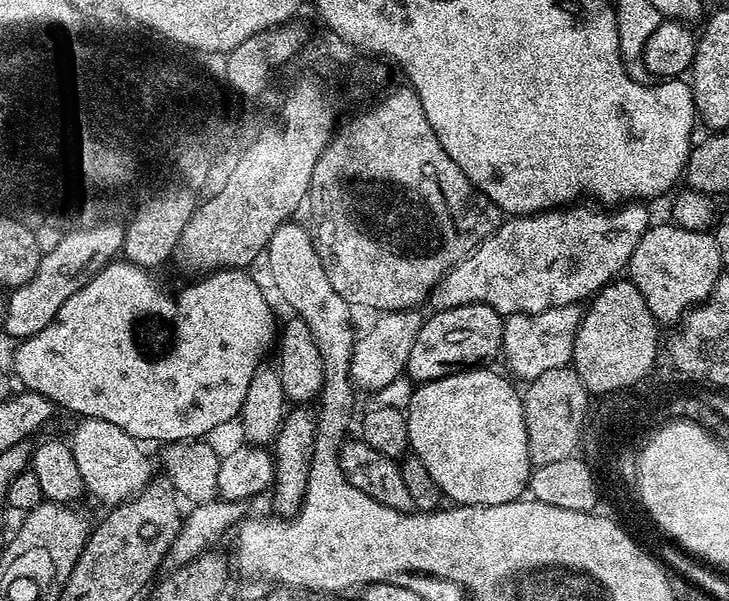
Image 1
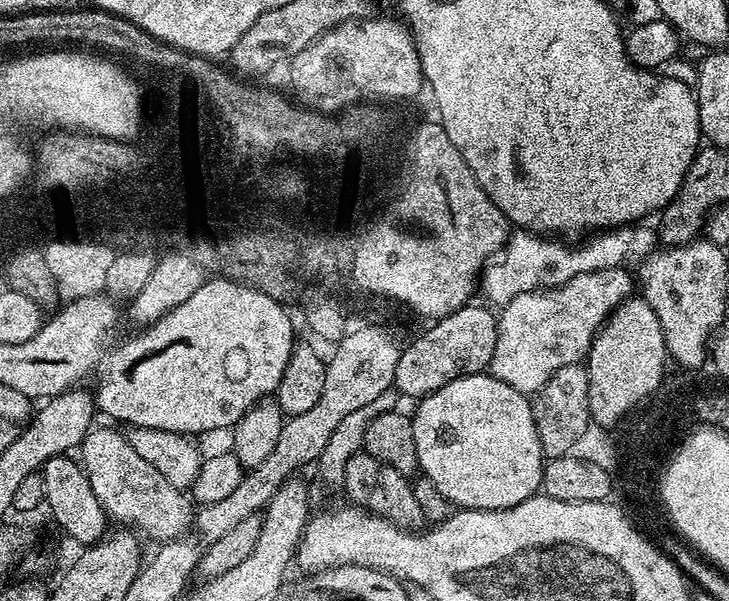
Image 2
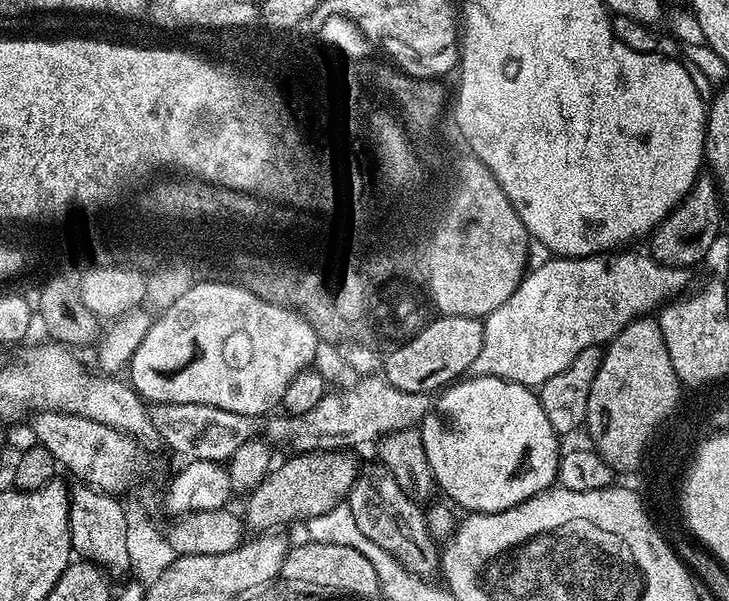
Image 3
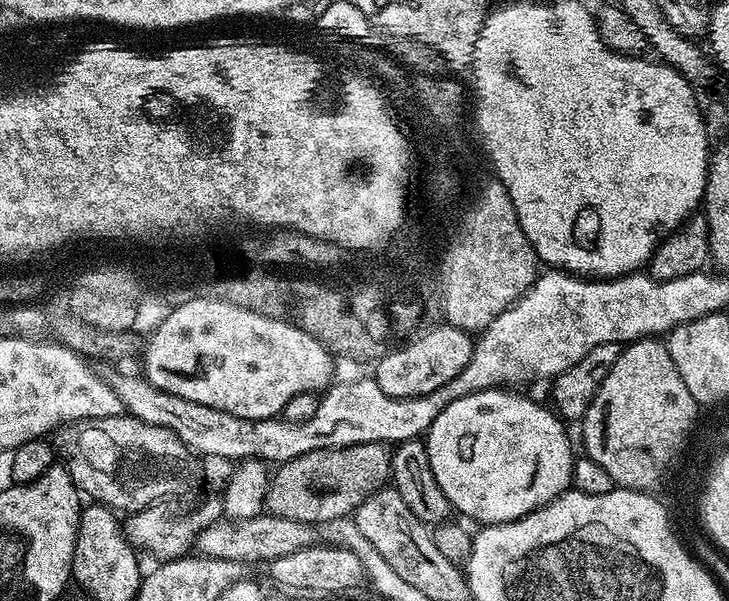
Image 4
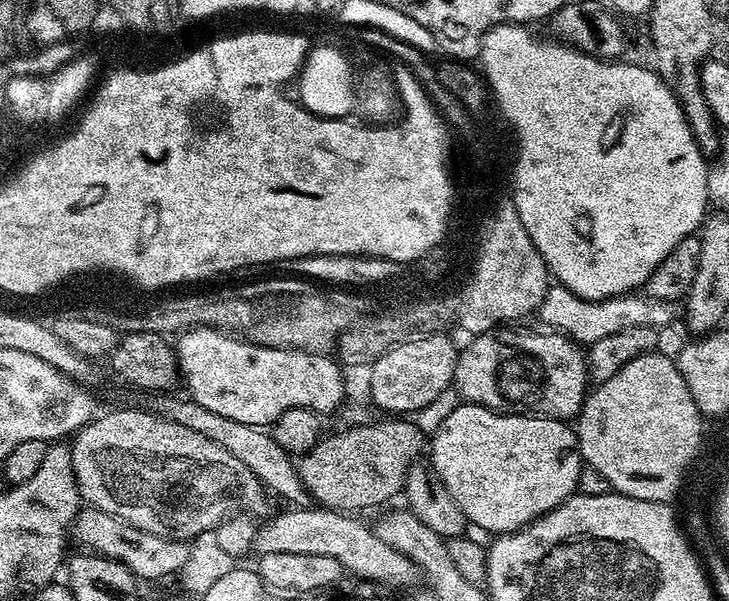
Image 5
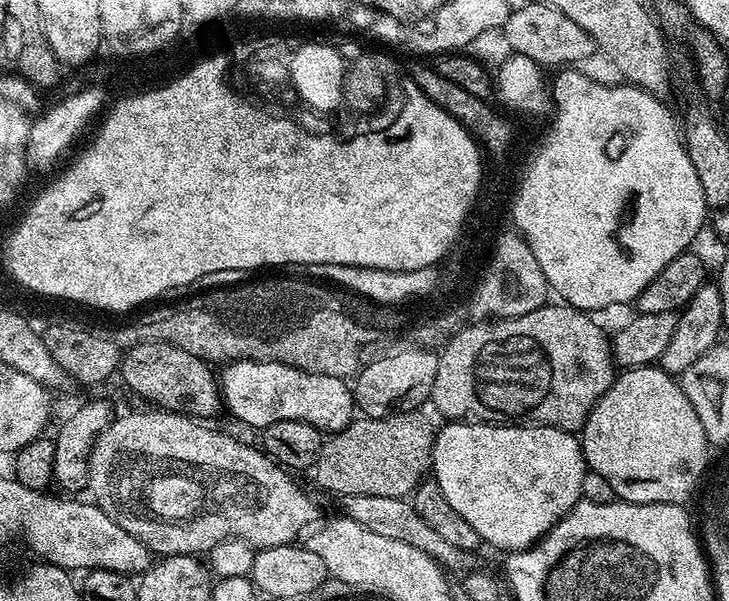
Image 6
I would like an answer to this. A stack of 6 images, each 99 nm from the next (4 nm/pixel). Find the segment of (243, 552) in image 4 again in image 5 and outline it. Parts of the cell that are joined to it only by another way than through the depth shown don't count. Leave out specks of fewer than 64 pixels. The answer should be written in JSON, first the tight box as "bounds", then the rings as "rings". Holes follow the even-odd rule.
{"bounds":[254,506,418,584],"rings":[[[295,506],[289,507],[287,509],[289,512],[280,512],[277,514],[273,520],[268,520],[264,525],[260,524],[256,529],[256,537],[254,548],[260,556],[265,556],[266,554],[318,554],[322,558],[330,558],[335,562],[343,571],[353,572],[356,576],[361,576],[364,580],[377,580],[380,584],[412,584],[415,580],[418,580],[418,571],[415,565],[411,563],[403,554],[399,552],[396,548],[391,548],[386,545],[385,542],[382,542],[375,536],[373,529],[369,527],[368,524],[364,525],[362,521],[355,520],[357,518],[352,514],[341,514],[339,511],[336,511],[332,508],[326,508],[321,506],[313,506],[310,508],[298,508]]]}

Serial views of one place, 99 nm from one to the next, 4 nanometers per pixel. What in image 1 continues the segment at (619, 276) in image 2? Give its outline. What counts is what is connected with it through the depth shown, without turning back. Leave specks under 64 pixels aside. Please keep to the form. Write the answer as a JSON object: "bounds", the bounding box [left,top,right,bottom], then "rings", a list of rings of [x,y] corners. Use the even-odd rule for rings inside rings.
{"bounds":[502,304,582,382],"rings":[[[563,304],[560,308],[547,308],[533,316],[512,314],[503,321],[502,356],[508,359],[507,371],[517,381],[530,382],[538,378],[538,374],[546,374],[546,370],[571,365],[574,338],[582,315],[578,309],[576,304]]]}

